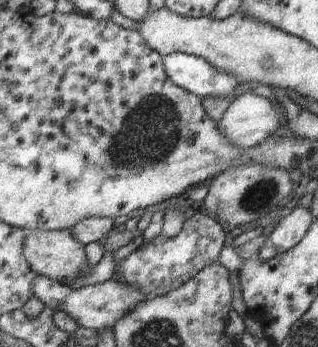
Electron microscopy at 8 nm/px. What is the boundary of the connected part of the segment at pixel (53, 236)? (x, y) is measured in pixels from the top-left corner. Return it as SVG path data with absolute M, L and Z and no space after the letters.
M23 229L23 253L31 269L39 275L50 280L69 285L75 281L77 275L89 275L92 267L87 262L87 254L82 243L79 243L69 230L27 230Z

